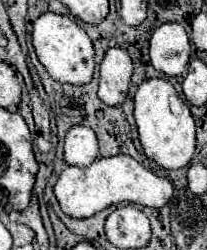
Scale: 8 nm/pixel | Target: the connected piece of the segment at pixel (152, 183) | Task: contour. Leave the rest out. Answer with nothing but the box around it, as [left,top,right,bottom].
[55,155,173,219]

